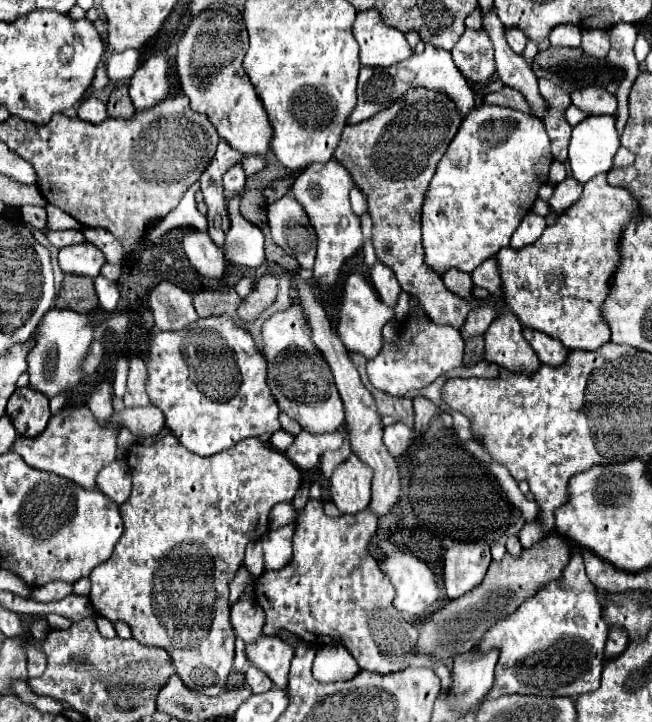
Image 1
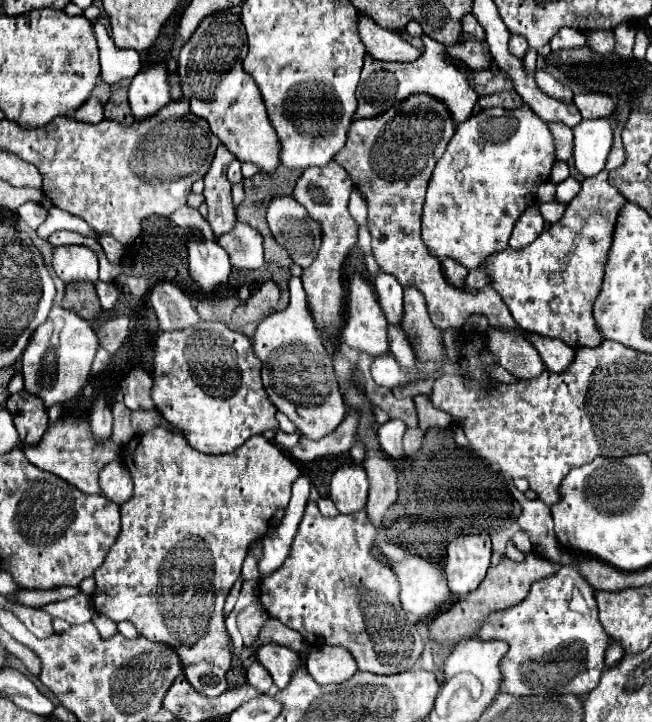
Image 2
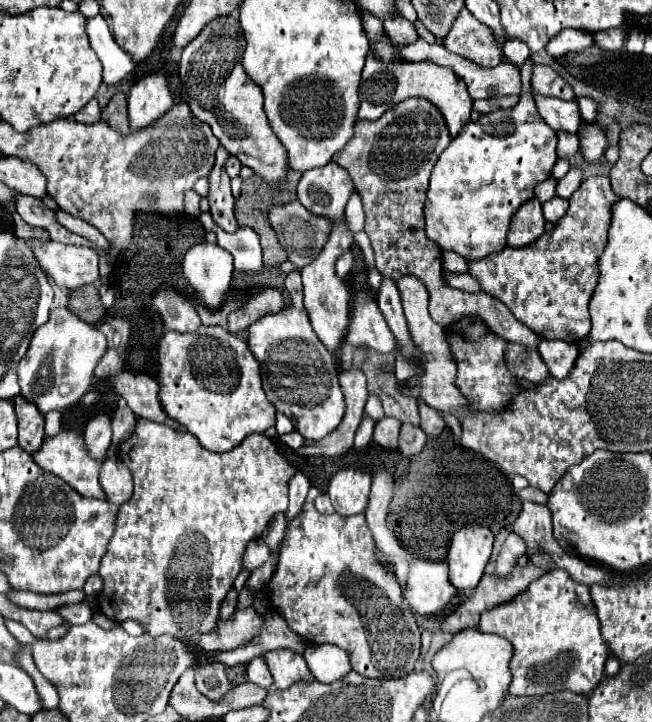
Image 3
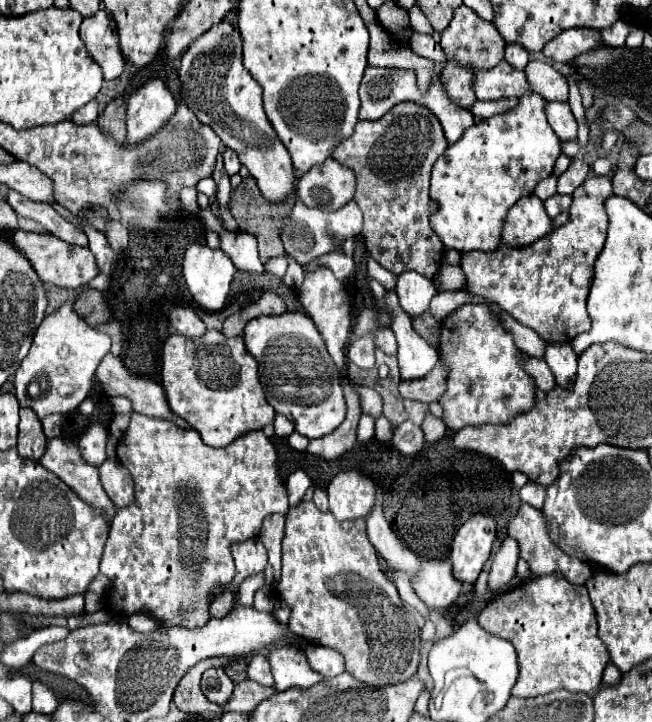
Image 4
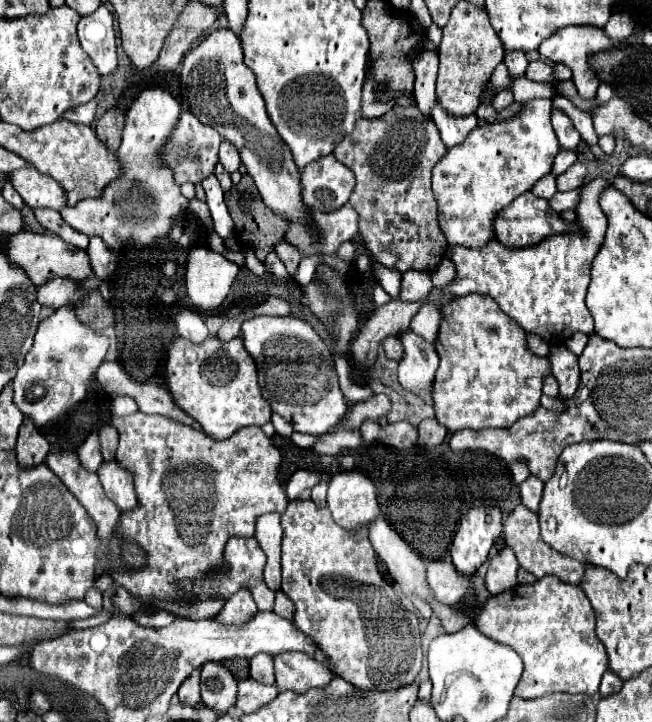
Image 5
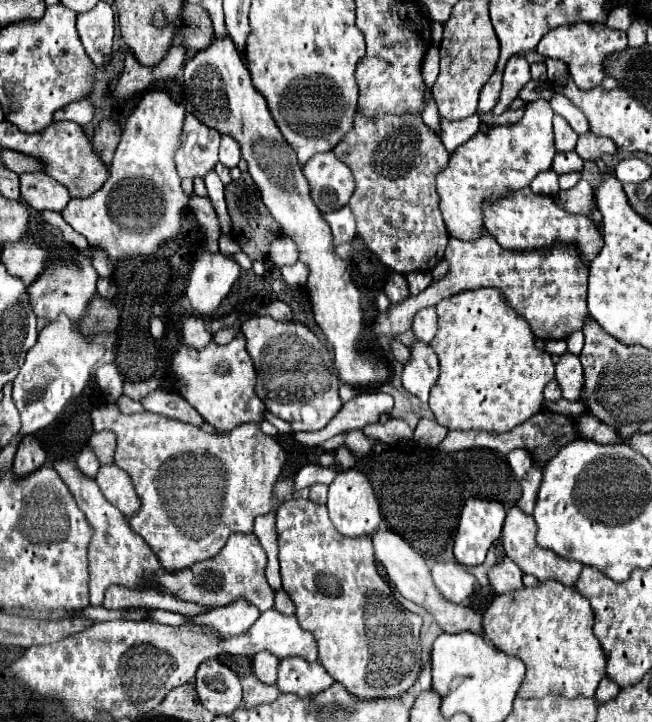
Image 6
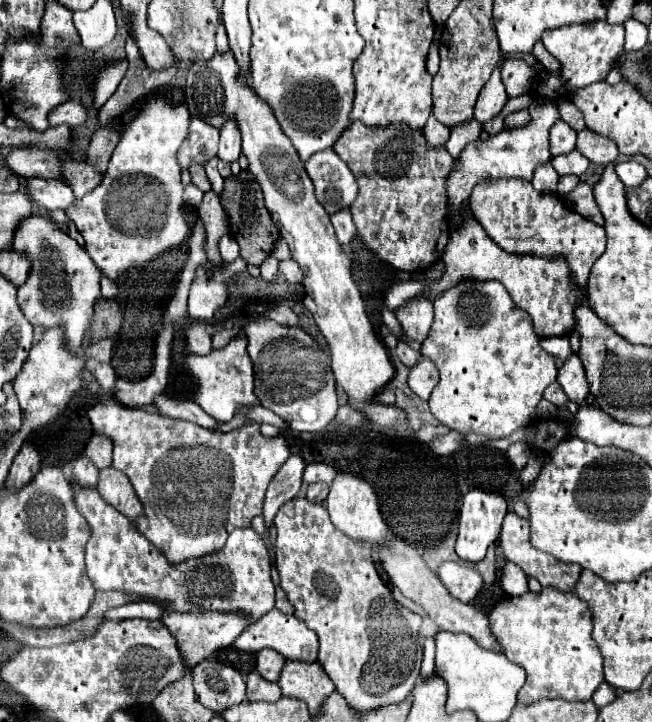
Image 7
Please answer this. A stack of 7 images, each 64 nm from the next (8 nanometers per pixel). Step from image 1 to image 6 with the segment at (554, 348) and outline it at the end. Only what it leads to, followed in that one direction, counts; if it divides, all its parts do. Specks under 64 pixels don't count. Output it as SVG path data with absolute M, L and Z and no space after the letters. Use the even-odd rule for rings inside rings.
M566 352L556 364L556 380L562 388L562 396L568 400L580 400L584 390L584 372L580 358Z

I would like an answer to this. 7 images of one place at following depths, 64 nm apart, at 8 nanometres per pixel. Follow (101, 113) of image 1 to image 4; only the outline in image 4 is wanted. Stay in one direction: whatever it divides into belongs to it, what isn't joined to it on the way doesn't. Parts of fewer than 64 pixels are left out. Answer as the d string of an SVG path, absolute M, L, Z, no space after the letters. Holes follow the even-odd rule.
M94 100L88 102L86 106L82 106L80 110L76 110L70 116L70 120L76 122L76 124L92 124L96 118L98 118L98 108L96 108L96 102Z

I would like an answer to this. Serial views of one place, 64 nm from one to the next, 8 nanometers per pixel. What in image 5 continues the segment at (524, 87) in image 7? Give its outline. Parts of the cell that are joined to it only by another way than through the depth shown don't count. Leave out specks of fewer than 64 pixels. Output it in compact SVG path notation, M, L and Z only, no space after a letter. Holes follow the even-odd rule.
M510 52L510 54L504 58L504 64L506 64L508 74L510 74L512 78L524 76L524 74L526 74L526 68L528 68L528 60L526 60L524 52ZM504 88L502 92L498 92L498 94L494 96L494 100L492 100L492 106L496 108L496 112L500 112L502 108L510 106L512 102L514 102L514 96L512 96L512 92L510 92L508 88Z

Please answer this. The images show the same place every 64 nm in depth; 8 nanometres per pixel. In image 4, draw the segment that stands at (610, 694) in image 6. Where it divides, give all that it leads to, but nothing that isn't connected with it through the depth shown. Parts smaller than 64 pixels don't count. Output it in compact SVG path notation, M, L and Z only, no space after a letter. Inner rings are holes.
M608 664L608 666L606 666L606 670L604 670L602 684L604 684L604 686L614 686L614 684L618 684L618 682L620 682L620 678L622 678L620 670L616 670L612 664Z

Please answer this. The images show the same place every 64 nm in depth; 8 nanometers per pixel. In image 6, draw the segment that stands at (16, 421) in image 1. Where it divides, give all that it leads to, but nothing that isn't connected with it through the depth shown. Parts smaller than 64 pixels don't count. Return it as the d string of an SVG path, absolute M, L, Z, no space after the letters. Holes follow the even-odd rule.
M28 436L20 442L20 448L12 464L12 472L16 474L16 478L24 478L30 472L36 472L44 464L44 460L46 460L46 452L38 444L38 440Z

